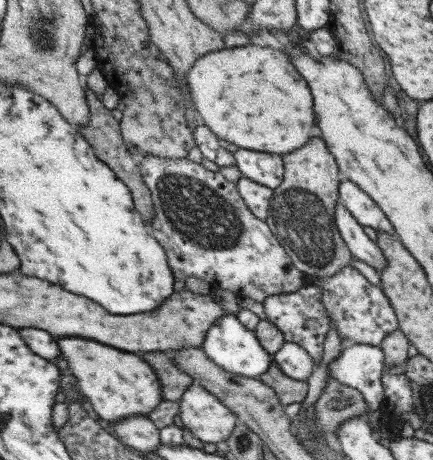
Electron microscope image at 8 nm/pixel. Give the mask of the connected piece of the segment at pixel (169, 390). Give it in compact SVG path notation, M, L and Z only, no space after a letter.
M161 350L140 352L139 354L157 371L158 378L162 382L163 399L175 402L180 401L182 395L197 383L191 374L178 367L177 360L168 352Z

